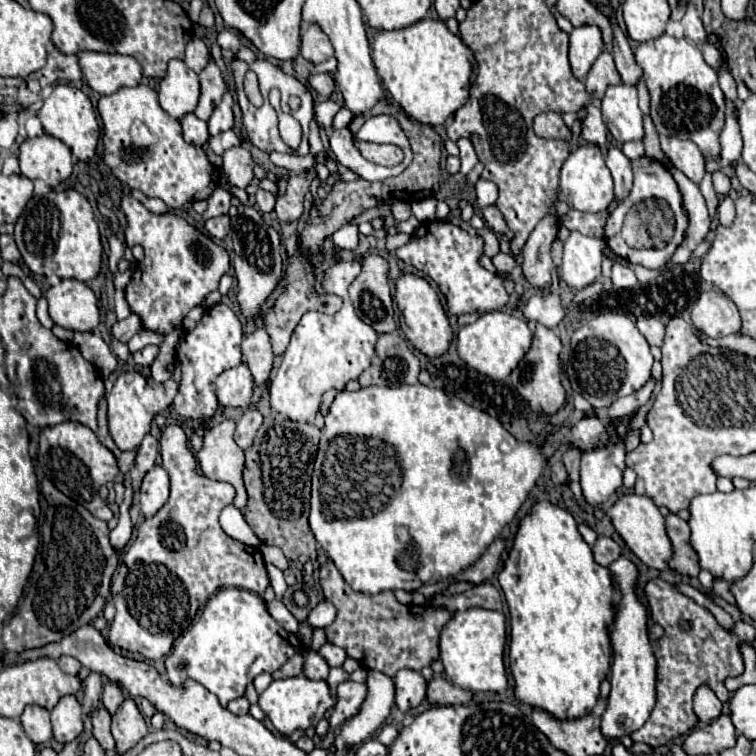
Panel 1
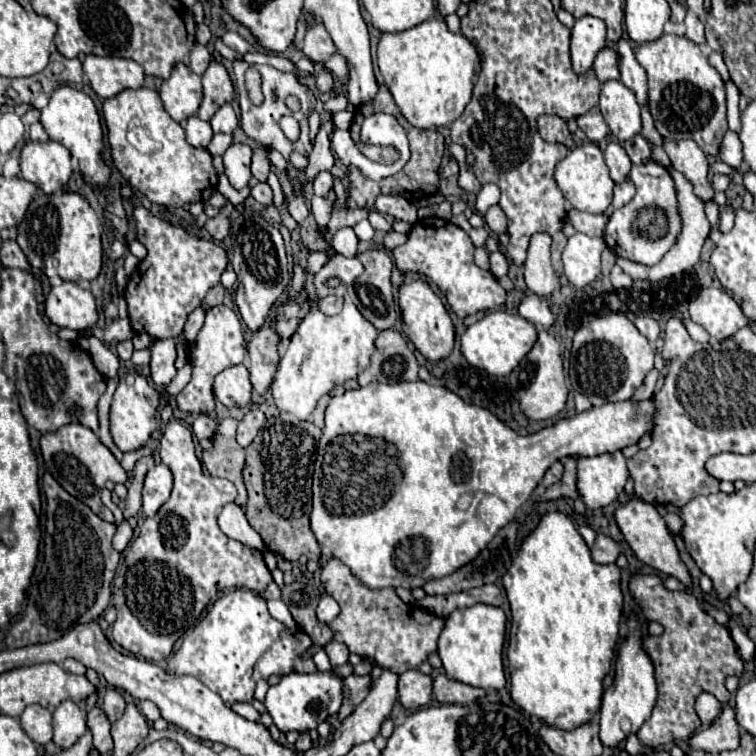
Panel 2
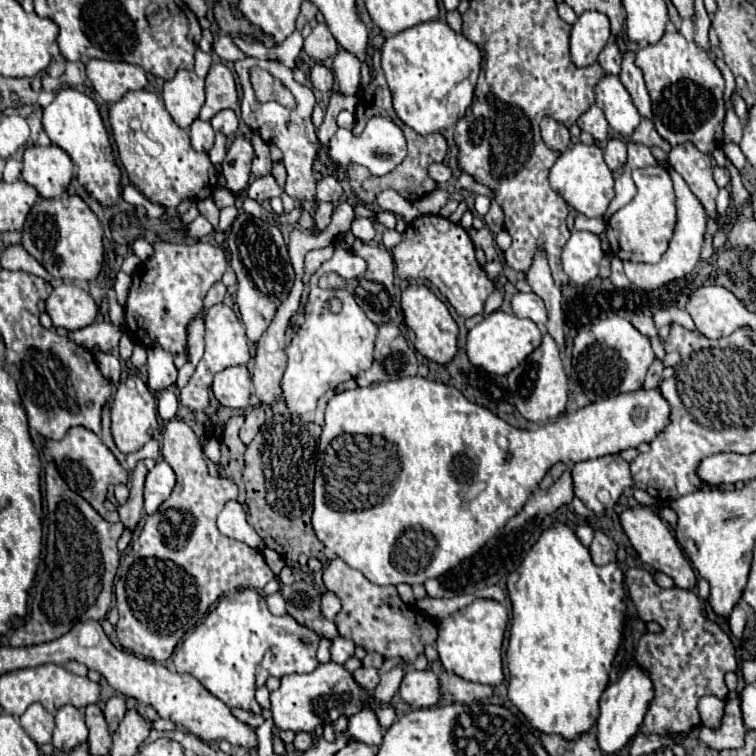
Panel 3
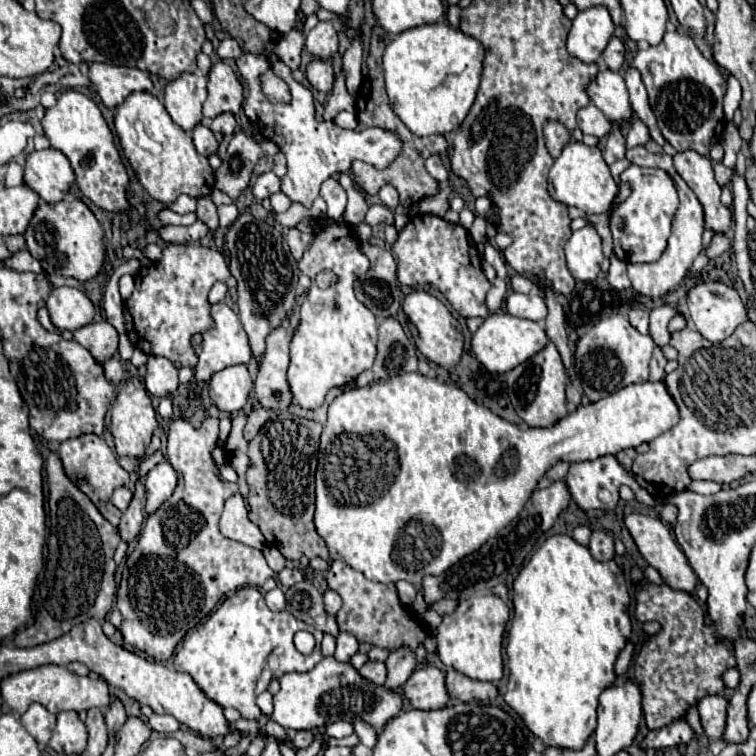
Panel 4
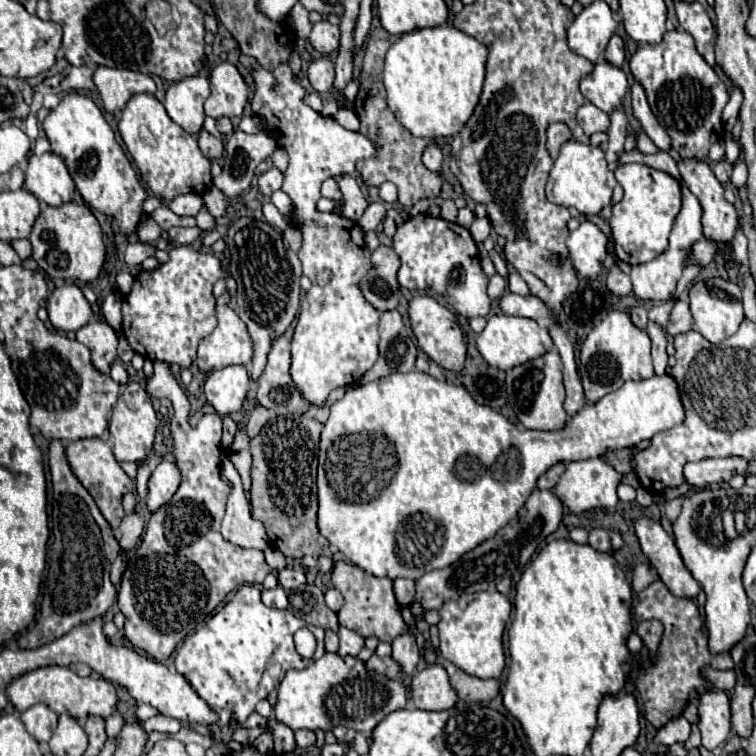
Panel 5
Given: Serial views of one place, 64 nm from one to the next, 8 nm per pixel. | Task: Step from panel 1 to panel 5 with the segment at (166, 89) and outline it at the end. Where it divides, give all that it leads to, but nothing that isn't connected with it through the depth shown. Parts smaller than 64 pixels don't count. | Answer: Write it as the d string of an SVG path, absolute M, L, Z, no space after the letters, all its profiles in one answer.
M204 74L172 82L166 90L164 108L168 116L188 134L198 136L204 124L204 102L210 96L210 82Z

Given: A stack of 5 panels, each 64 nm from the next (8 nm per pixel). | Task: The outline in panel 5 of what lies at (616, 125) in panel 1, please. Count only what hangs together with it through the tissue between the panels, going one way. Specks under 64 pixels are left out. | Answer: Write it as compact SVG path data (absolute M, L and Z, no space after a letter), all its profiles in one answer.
M606 60L594 62L592 72L580 82L582 96L608 114L614 108L622 106L626 88L628 88L628 80L624 70Z

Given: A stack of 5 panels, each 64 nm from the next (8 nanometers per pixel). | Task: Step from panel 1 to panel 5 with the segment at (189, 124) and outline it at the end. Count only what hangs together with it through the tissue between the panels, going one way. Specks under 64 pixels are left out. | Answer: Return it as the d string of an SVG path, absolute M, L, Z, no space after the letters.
M206 130L200 132L200 136L198 136L198 144L200 144L200 150L204 152L204 156L210 158L210 160L220 160L220 158L224 156L222 140L220 140L220 138L214 138L214 136L208 134Z

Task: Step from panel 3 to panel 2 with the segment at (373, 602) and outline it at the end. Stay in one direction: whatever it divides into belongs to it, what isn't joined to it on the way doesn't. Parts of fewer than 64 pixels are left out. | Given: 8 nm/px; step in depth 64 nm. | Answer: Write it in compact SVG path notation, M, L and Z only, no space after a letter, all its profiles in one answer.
M338 558L328 560L322 568L320 580L324 590L340 604L340 614L330 624L334 640L344 642L350 652L370 656L378 666L402 674L410 668L418 668L426 656L436 650L436 640L442 632L444 620L432 612L404 604L394 588L370 590L368 586L362 586L362 582L358 582L358 578L350 574L350 568L342 566Z

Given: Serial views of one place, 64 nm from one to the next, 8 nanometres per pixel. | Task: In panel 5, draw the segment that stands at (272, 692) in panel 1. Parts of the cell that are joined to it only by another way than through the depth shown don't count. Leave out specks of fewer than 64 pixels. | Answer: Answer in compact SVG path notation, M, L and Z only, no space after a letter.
M326 652L320 660L310 662L304 670L288 670L280 688L274 716L292 730L308 728L328 732L336 726L346 726L356 732L370 734L372 728L390 712L406 706L408 688L402 680L370 674L366 662L356 656L338 656Z

